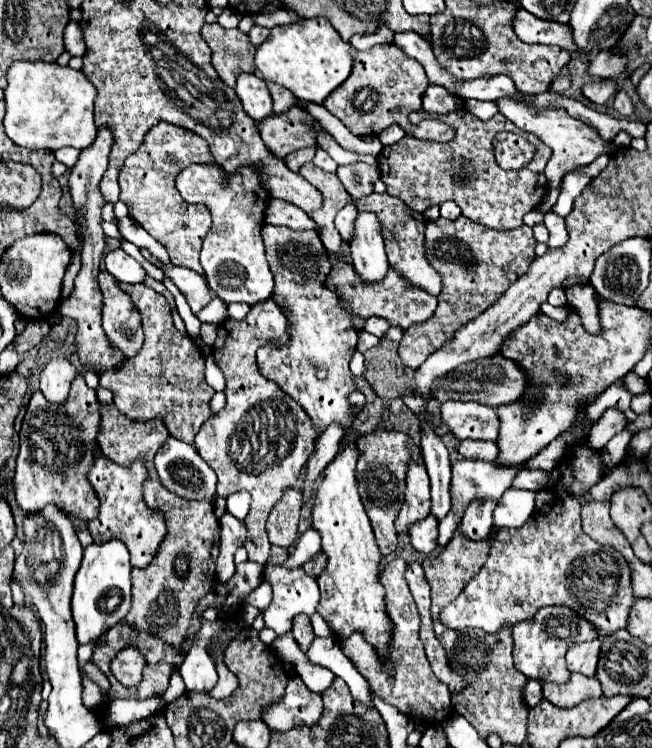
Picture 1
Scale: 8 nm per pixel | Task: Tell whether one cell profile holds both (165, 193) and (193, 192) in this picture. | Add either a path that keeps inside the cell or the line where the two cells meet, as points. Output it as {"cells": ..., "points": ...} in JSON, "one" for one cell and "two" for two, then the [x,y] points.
{"cells":"two","points":[[211,228],[213,220],[209,208],[206,208],[206,205],[203,204],[187,203],[176,188],[176,178],[189,165],[214,165],[217,163]]}

